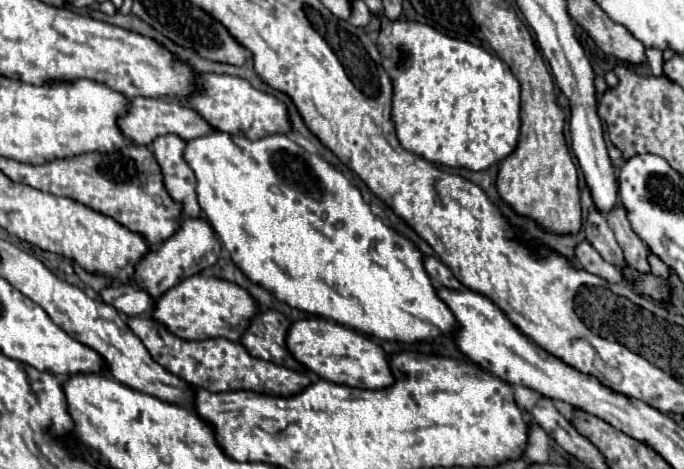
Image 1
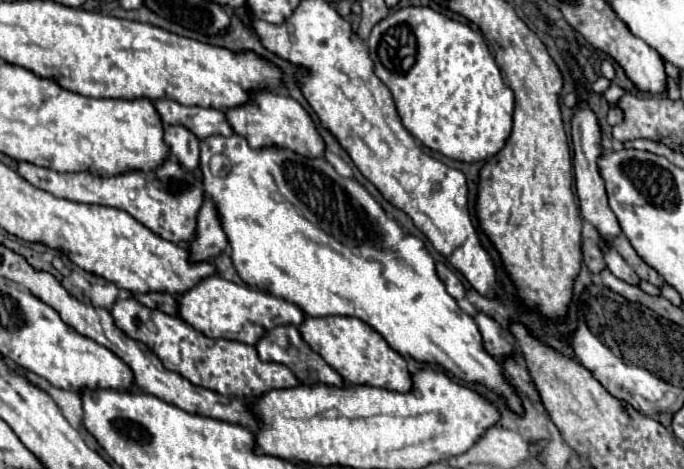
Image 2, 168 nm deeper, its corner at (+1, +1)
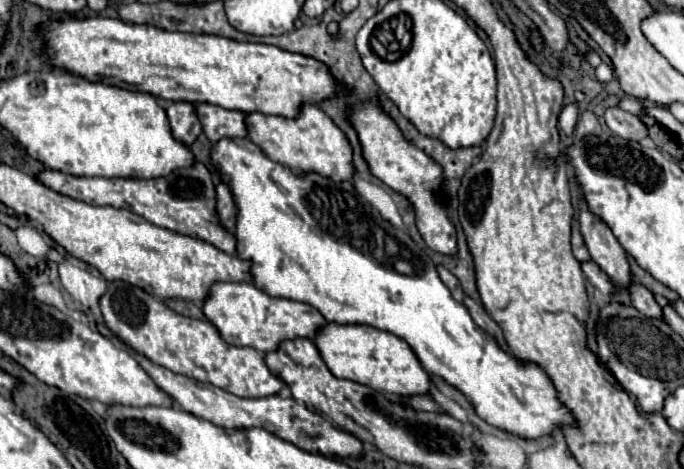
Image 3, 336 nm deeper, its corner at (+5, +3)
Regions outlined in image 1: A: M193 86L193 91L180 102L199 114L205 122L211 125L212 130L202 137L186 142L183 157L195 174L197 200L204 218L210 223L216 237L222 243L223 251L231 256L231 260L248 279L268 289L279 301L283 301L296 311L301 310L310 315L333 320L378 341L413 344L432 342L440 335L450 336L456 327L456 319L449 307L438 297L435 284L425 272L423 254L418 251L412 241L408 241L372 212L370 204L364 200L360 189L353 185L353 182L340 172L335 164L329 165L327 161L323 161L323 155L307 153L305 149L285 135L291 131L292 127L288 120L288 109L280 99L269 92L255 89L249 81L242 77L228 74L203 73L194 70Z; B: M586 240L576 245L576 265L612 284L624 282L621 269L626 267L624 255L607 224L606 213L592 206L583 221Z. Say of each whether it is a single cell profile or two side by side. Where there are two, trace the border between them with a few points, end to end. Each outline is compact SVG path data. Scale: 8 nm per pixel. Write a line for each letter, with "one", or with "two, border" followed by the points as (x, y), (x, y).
A: two, border (212, 130), (223, 130), (251, 139), (273, 132), (284, 134)
B: two, border (585, 240), (608, 262), (611, 262), (620, 269)

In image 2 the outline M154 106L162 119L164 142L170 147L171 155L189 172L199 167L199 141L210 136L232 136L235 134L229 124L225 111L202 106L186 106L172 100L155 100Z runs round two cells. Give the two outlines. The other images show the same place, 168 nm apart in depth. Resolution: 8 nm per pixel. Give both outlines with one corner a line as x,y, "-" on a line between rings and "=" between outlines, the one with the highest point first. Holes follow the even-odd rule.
155,100
154,106
163,125
184,125
199,141
210,136
232,136
235,134
225,111
202,106
186,106
172,100
=
163,125
164,128
164,142
170,147
171,155
174,155
178,162
189,172
199,167
199,139
192,134
184,125

